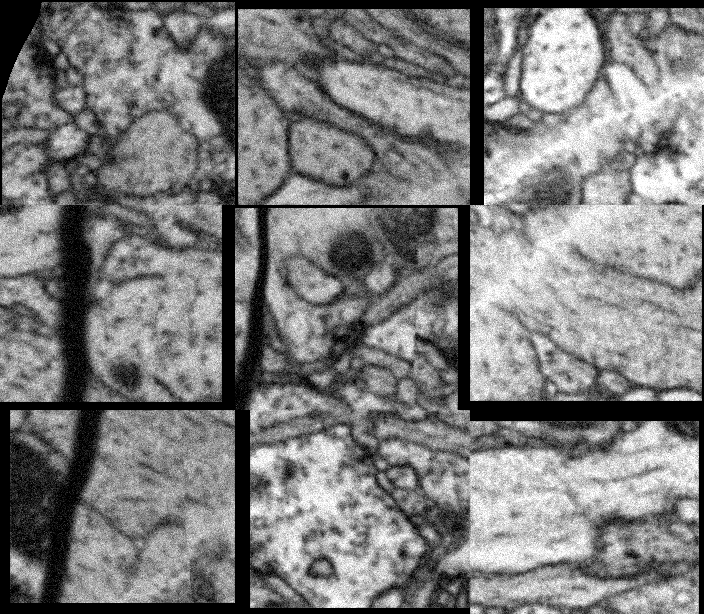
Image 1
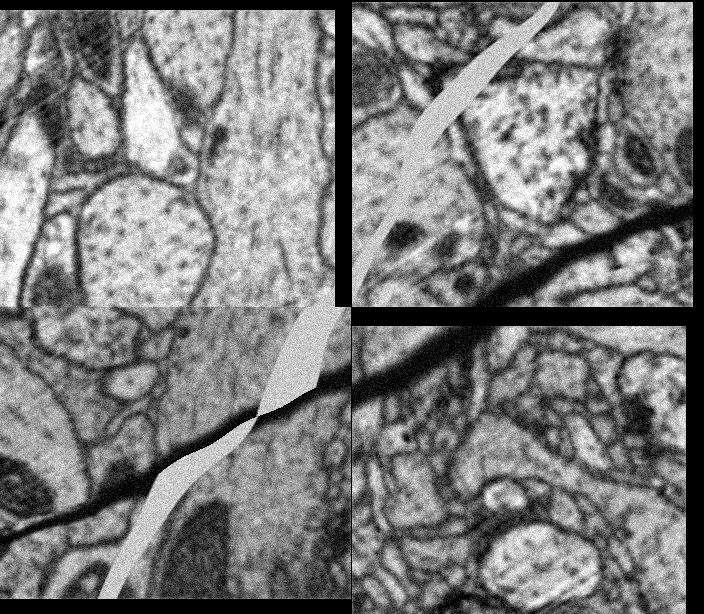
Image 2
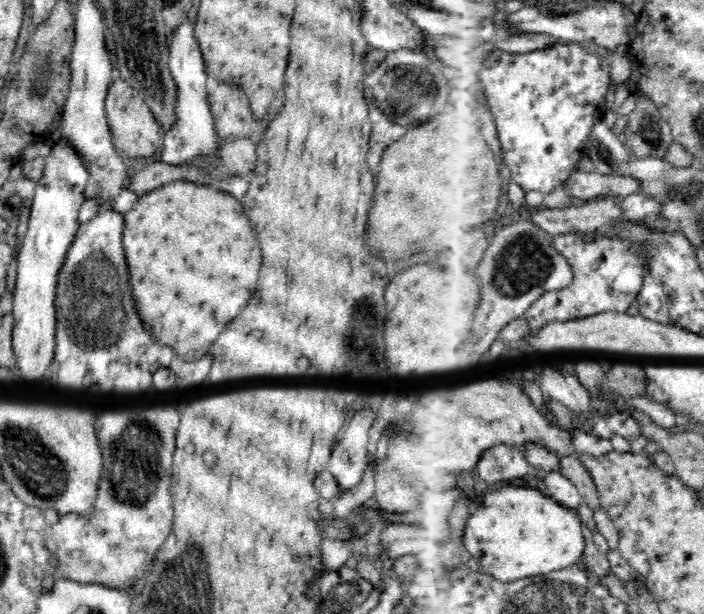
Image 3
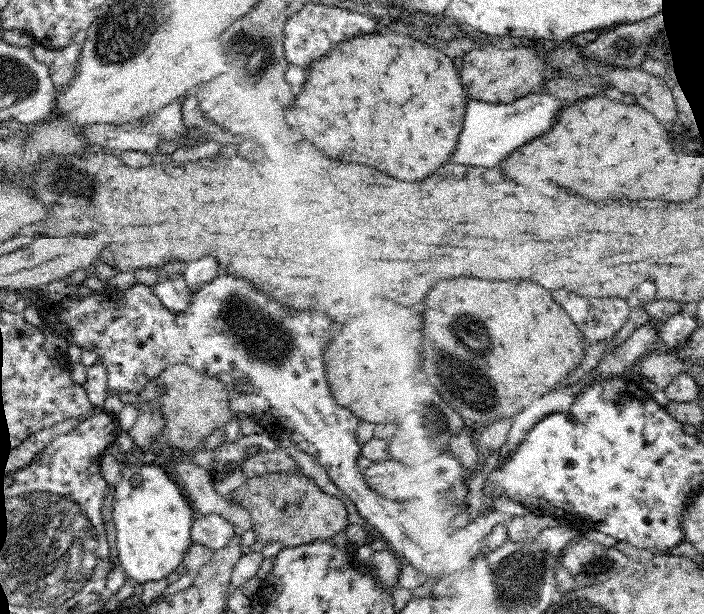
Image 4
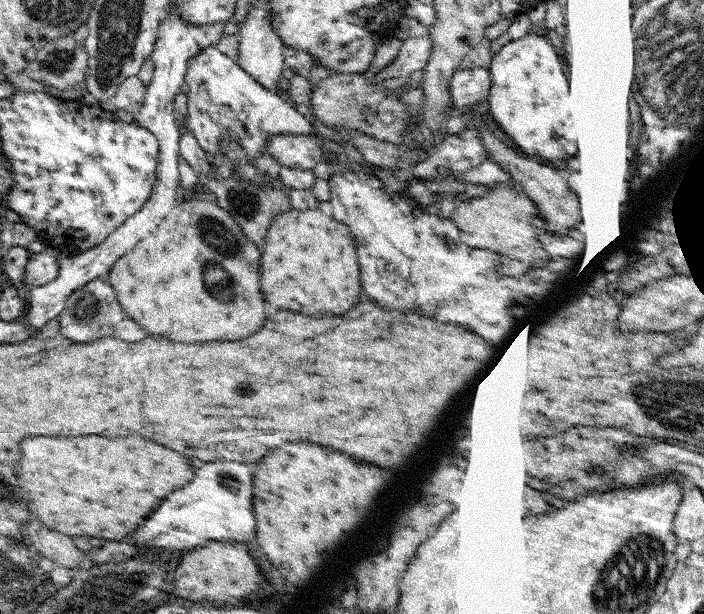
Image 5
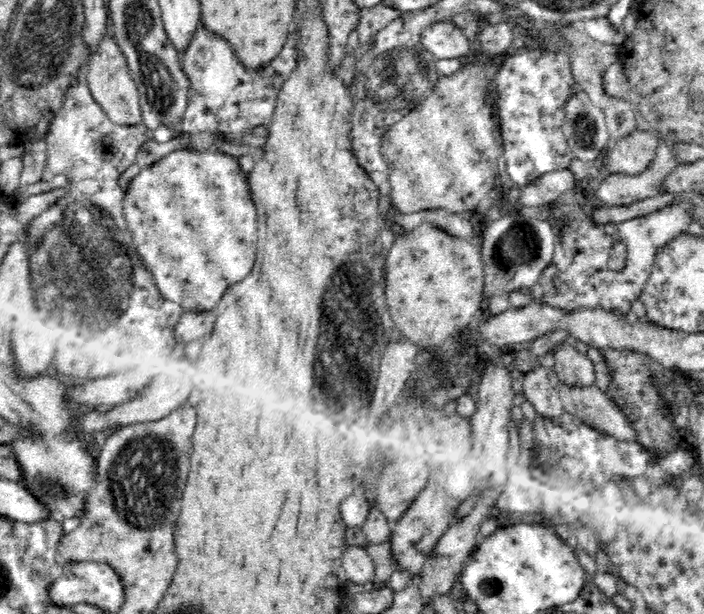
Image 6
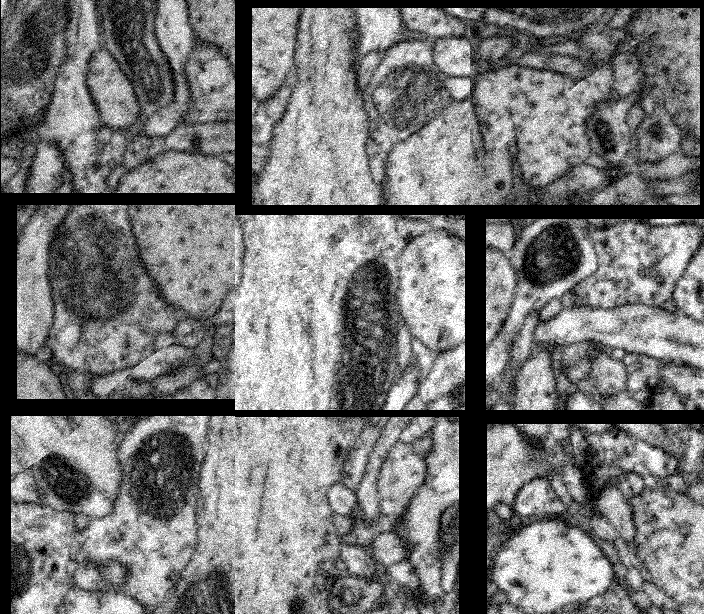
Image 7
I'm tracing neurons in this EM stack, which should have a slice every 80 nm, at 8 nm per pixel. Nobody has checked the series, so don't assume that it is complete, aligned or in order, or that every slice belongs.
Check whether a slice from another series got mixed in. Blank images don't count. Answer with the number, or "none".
none

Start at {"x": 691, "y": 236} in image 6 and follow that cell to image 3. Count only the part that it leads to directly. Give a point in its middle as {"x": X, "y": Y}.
{"x": 673, "y": 291}

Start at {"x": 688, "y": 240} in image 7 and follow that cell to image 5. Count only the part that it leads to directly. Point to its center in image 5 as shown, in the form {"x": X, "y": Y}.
{"x": 225, "y": 97}

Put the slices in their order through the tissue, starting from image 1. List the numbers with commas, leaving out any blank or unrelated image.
1, 4, 5, 2, 3, 7, 6

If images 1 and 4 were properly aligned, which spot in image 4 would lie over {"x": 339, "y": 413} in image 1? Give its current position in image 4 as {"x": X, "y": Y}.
{"x": 602, "y": 353}

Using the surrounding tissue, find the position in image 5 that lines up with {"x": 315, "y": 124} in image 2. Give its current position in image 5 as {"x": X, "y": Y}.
{"x": 125, "y": 345}

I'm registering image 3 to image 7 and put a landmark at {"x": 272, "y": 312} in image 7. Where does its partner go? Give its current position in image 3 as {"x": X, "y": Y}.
{"x": 265, "y": 348}

